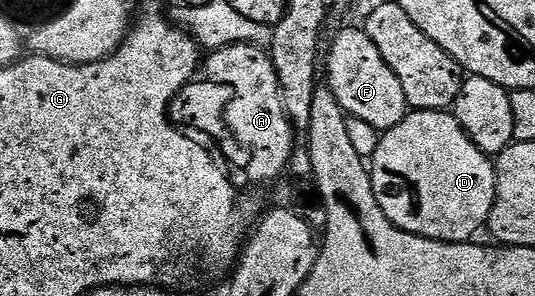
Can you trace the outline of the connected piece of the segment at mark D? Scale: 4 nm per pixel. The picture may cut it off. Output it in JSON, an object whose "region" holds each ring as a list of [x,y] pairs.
{"region":[[[417,109],[409,112],[408,116],[398,123],[398,127],[385,129],[380,134],[378,151],[370,158],[370,172],[372,175],[372,186],[374,195],[378,199],[378,207],[386,211],[386,219],[394,223],[402,231],[410,231],[419,237],[434,239],[435,241],[450,241],[453,243],[468,243],[473,240],[472,237],[479,229],[483,230],[488,223],[488,216],[496,202],[496,167],[493,158],[489,154],[482,152],[475,143],[466,135],[466,131],[458,123],[455,112],[445,111],[442,109]]]}

